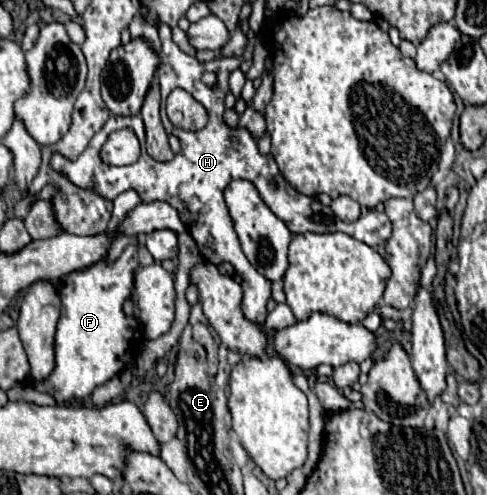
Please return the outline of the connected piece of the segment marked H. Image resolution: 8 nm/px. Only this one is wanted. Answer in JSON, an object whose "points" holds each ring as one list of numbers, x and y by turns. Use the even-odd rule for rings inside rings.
{"points":[[159,24,159,38,161,38,161,46,163,50,160,52,159,64,159,86,161,95,160,117,163,120,163,126,169,134,177,136,181,142,181,154,177,154,171,162,155,162,145,150,145,135,141,124,140,115,134,116,115,116,111,114,109,120,105,122,105,126,91,138,89,146,85,148,85,152,77,158,77,160,69,160,59,152,53,152,51,156,51,168,67,174,67,178,79,186,79,188,87,188,93,190,95,194,107,198,107,200,115,200,121,192,125,190,135,190,143,202,155,202,155,200,163,200,169,202,173,208,177,208,183,224,187,226,189,234,195,238,201,256,207,262,213,264,221,264,221,262,231,262,237,276,241,276,241,284,243,284,243,316,255,324,263,324,267,318,267,300,271,296,271,282,259,274,249,260,245,258,238,236,233,230,233,222,229,216,229,210,225,206,223,200,223,190,225,186,235,180,235,178,245,178,251,180,255,184,255,188,259,190,261,198,265,200,265,204,275,210,275,214,287,224,287,228,293,234,303,234,303,232,345,232,365,244,369,244,371,248,377,248,381,244,385,244,391,236,391,222,383,212,377,210,369,210,365,216,361,216,359,220,347,224,343,220,339,220,329,206,323,206,321,202,317,202,315,198,309,198,305,194,299,194,295,188,291,188,279,174,277,164,273,160,273,156,263,156,257,150,257,142,253,140,253,136,243,130,243,128,227,128,223,122,223,98,229,92,229,74,233,70,239,68,239,58,221,58,221,60,211,60,207,64,199,64,197,58,181,52,177,48,177,44,171,40,171,28,167,24],[205,70,211,70,217,74,217,84,215,86,207,86,201,80,201,74],[173,88,183,88,187,90,199,104,205,104,205,110,209,114,209,122,205,124,205,128,191,132,191,130,183,130,171,124,171,120,167,118,165,112,165,100,167,96,173,92],[119,128,133,128,139,136,141,155,139,162,131,164,131,166,107,166,99,160,99,150,103,146,103,142,107,140,109,132,115,132]]}

